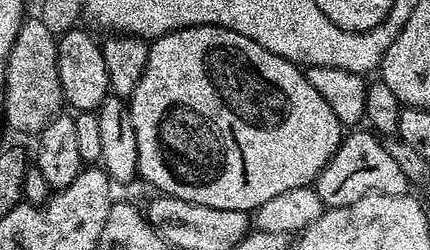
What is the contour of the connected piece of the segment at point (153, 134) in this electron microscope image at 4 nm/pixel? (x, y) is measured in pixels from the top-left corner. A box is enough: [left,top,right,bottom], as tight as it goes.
[129,24,345,214]

